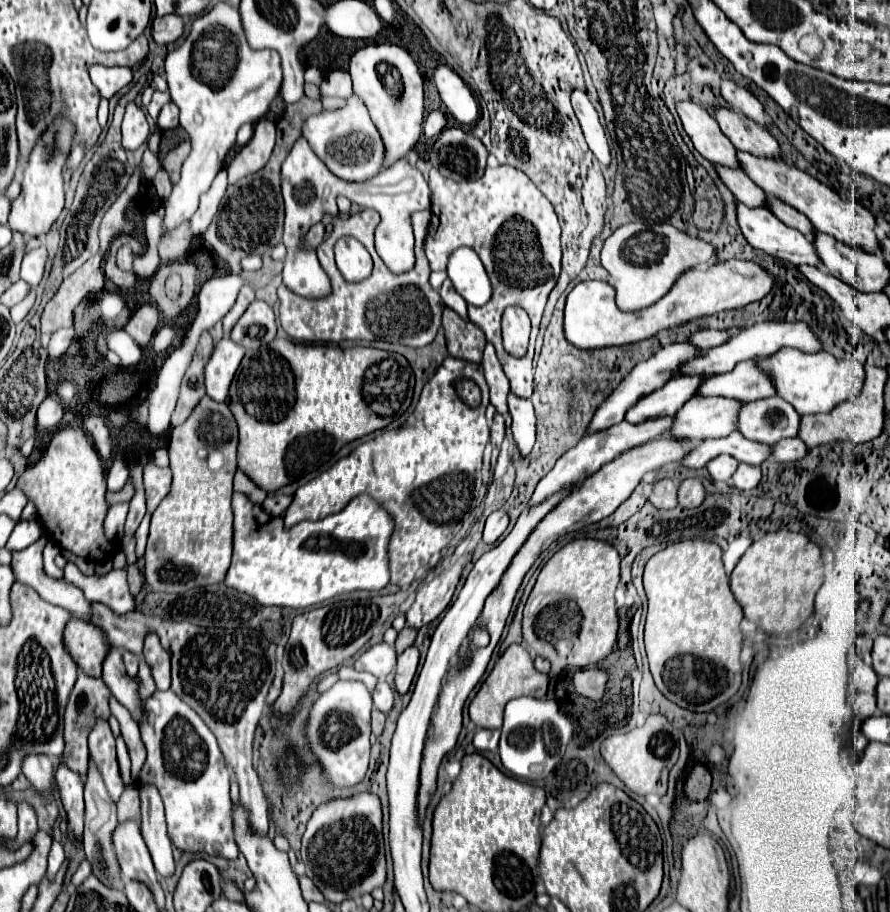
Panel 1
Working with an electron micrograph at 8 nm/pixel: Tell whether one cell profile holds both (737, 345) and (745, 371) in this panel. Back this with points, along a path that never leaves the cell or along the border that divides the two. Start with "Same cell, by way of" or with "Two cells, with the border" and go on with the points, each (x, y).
Two cells, with the border (704, 378), (712, 377), (713, 375), (728, 373), (729, 371), (732, 371), (741, 361), (755, 360), (760, 358)

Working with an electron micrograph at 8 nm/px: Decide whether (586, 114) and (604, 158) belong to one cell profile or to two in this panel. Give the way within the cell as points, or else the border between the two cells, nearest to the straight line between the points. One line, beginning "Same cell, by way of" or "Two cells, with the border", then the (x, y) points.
Same cell, by way of (595, 136)

